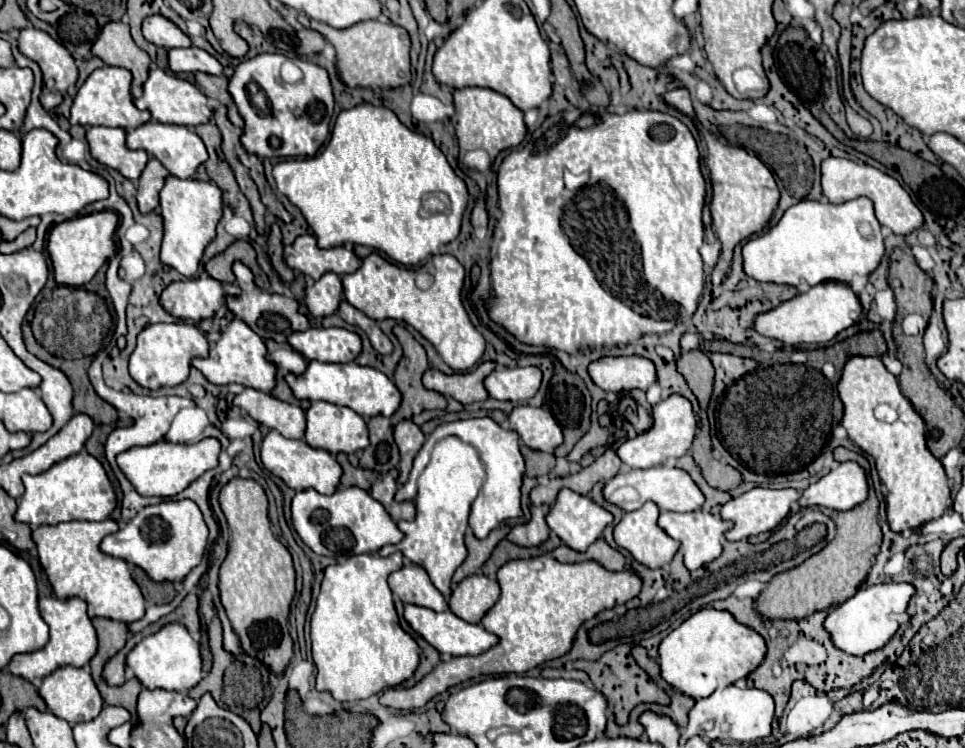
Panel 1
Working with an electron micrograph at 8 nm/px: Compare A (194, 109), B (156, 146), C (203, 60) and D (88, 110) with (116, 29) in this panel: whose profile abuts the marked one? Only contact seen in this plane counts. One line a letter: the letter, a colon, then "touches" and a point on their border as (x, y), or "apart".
A: touches (148, 73)
B: apart
C: apart
D: touches (120, 67)

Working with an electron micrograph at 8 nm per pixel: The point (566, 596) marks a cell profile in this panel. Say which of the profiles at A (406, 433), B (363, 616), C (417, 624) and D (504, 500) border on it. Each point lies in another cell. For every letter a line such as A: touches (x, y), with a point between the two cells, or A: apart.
A: apart
B: touches (389, 687)
C: touches (482, 651)
D: apart

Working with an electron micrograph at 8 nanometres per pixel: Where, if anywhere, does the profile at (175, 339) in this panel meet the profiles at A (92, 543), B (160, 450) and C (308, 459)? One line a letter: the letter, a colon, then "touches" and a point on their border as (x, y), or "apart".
A: apart
B: apart
C: apart

